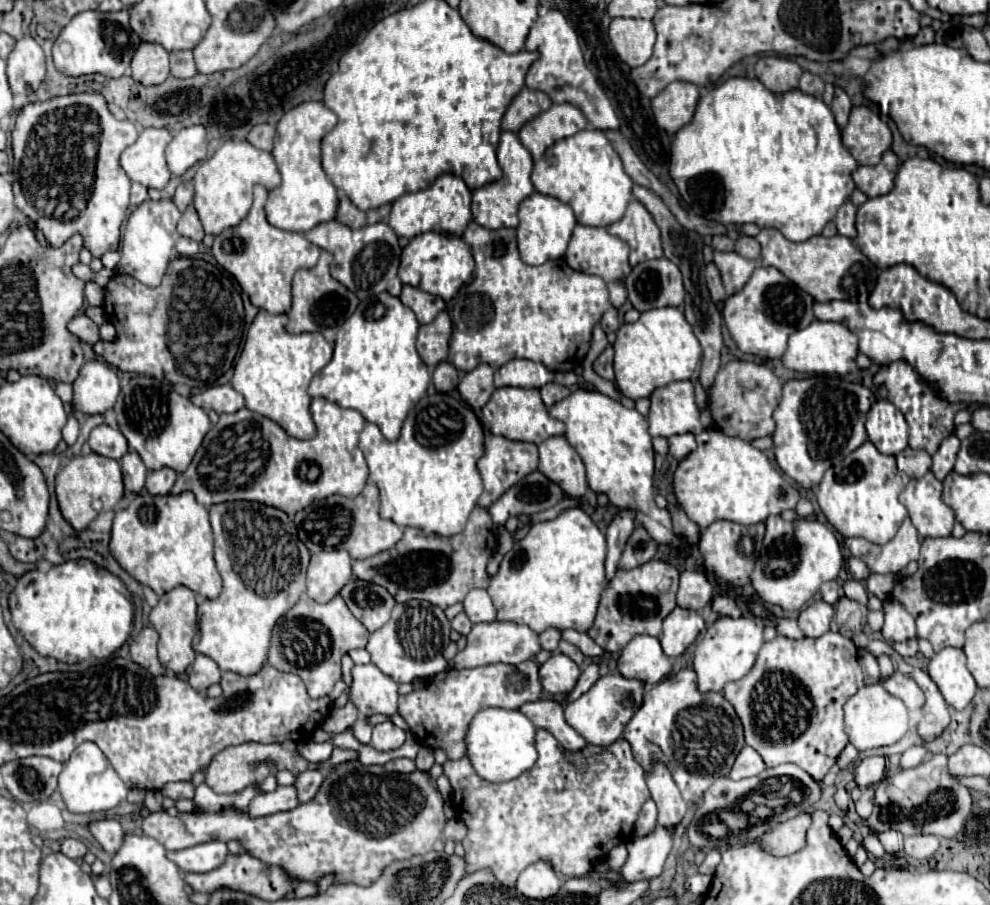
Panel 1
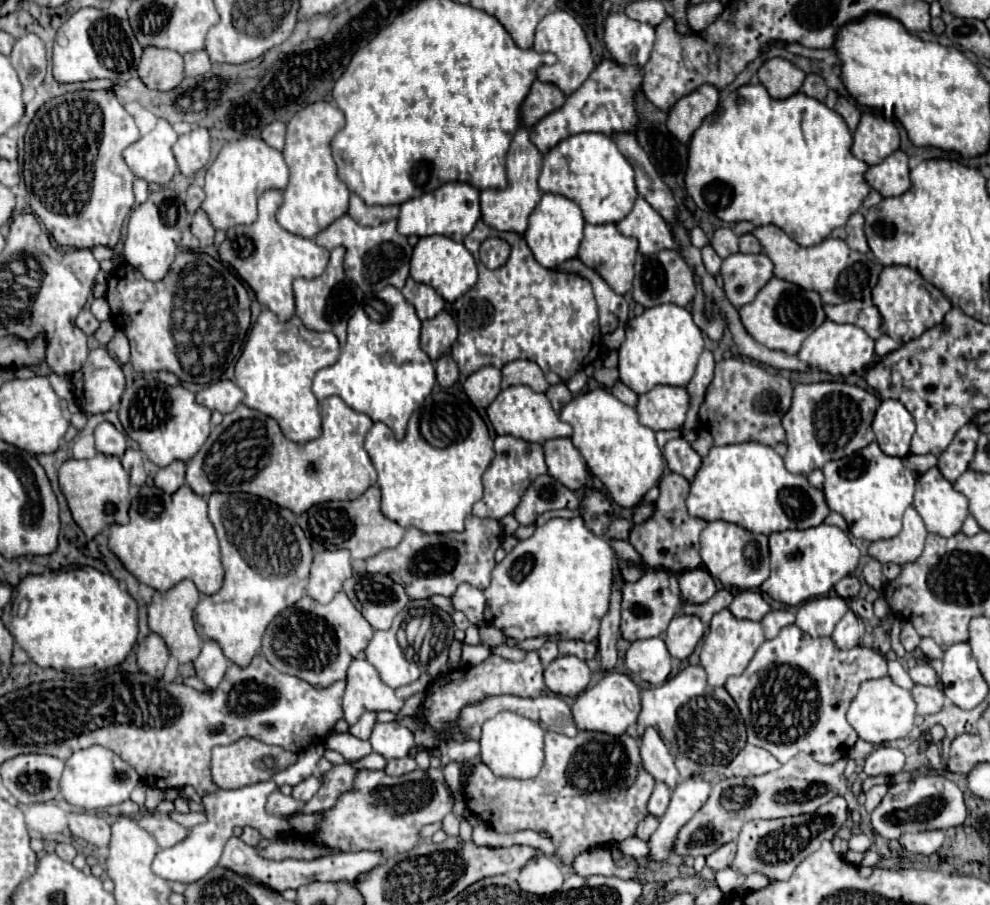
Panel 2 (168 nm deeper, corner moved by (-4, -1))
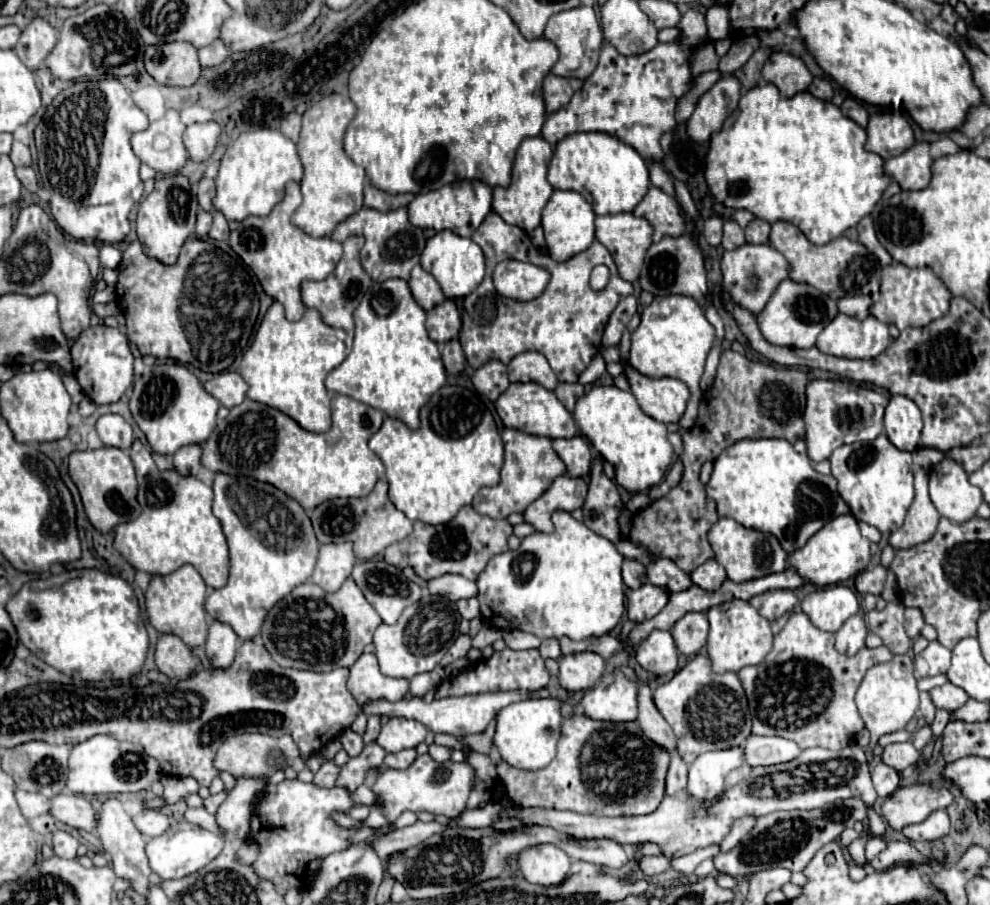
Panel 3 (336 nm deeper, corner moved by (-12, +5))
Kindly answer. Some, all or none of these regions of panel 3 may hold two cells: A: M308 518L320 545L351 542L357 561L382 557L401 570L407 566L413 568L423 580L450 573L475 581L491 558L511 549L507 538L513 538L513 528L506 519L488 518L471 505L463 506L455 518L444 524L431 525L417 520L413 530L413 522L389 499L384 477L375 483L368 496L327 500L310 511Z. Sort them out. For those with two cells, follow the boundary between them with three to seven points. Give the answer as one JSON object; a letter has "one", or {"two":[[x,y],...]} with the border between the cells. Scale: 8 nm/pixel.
{"A":{"two":[[413,531],[402,539],[393,541],[383,551],[382,556]]}}

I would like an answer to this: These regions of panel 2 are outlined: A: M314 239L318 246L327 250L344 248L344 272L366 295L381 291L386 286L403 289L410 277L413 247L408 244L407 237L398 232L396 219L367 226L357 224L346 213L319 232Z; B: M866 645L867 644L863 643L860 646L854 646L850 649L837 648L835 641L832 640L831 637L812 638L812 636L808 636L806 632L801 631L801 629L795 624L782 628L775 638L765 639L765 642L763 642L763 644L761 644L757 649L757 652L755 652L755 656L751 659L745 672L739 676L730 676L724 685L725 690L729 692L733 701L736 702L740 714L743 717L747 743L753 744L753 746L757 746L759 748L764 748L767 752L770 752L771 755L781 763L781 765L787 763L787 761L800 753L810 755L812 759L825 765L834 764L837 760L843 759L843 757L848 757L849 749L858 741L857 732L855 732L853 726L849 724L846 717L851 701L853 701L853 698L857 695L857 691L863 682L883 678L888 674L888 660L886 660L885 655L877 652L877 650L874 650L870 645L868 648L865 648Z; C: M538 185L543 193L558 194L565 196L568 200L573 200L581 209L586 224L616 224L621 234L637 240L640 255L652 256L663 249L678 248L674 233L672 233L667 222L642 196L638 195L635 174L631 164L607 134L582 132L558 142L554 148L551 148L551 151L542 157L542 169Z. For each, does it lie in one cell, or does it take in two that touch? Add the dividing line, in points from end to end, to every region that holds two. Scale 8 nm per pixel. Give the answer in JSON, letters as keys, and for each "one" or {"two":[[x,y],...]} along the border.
{"A":"one","B":"one","C":{"two":[[638,195],[630,210],[616,224]]}}

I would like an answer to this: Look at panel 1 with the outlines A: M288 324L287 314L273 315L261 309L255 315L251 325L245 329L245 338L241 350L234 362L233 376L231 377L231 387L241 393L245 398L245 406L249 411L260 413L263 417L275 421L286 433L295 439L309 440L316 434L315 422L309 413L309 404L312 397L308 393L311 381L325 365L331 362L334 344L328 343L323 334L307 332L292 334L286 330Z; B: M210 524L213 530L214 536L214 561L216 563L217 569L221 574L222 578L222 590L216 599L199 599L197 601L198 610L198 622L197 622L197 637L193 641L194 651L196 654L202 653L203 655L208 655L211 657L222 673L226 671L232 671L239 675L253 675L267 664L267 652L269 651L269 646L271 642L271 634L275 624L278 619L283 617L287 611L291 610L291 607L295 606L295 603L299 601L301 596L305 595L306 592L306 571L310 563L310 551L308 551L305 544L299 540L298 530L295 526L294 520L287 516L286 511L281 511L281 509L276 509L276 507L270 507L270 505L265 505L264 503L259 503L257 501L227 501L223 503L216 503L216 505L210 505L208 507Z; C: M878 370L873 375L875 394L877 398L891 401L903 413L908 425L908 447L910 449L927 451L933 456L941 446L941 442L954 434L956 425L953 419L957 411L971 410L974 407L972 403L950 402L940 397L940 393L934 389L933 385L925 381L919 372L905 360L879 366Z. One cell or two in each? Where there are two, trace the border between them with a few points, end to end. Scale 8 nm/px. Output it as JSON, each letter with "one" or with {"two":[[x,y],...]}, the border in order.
{"A":"one","B":"one","C":"one"}

